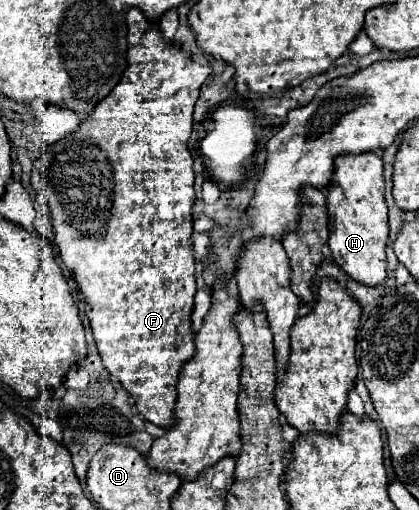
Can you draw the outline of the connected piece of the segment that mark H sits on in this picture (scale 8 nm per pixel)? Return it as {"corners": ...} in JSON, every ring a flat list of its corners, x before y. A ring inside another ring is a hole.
{"corners":[[346,154,336,158,334,180,328,188,328,226,332,260,352,280,364,286,382,286,388,278,388,208,384,202,384,176,378,154]]}

